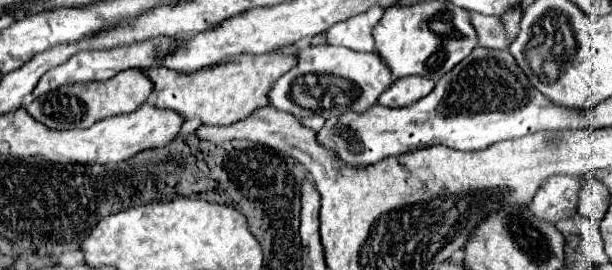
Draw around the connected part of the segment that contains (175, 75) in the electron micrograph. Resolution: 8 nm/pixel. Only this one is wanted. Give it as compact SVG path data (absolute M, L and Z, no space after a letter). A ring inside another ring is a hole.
M265 53L265 55L239 55L233 59L227 59L225 63L219 65L211 65L193 73L181 73L181 71L173 71L167 67L149 67L145 73L153 83L153 93L157 95L155 105L157 107L165 107L165 109L173 109L179 115L183 115L183 119L201 119L203 125L231 125L237 123L241 119L245 119L247 115L251 115L255 109L269 105L267 101L267 93L269 87L279 79L279 75L283 75L285 71L289 71L291 67L295 67L297 59L293 55L283 55L283 53Z

